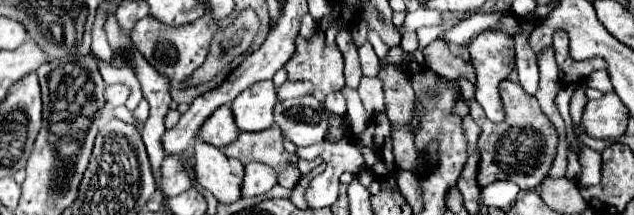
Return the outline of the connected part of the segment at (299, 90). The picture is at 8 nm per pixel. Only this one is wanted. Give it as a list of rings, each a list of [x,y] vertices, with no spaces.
[[[288,80],[278,88],[278,98],[294,98],[294,96],[312,96],[312,84]]]

